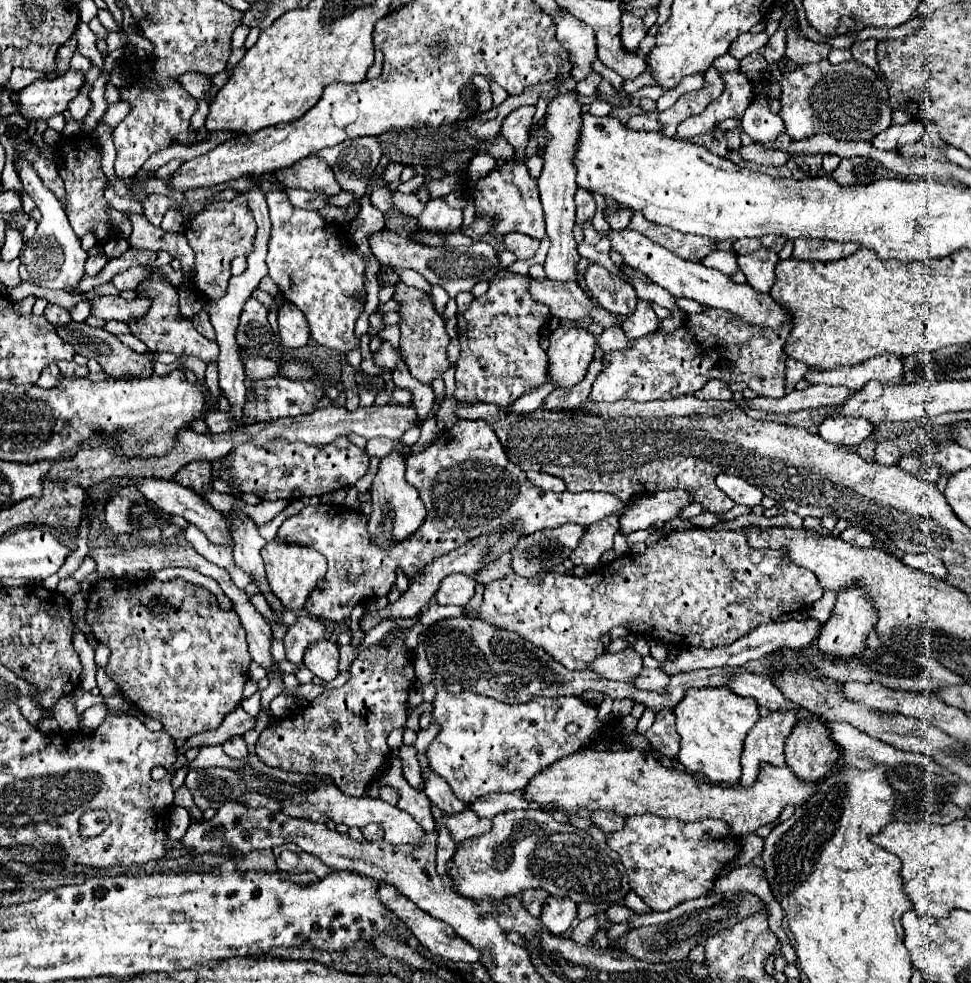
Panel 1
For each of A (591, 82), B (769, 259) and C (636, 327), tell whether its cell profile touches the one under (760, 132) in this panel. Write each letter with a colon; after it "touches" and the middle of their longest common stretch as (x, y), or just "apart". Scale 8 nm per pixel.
A: apart
B: apart
C: apart

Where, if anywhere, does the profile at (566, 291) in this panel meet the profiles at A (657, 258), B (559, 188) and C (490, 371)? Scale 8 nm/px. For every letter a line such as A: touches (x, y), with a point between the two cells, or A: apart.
A: apart
B: touches (561, 281)
C: touches (533, 298)

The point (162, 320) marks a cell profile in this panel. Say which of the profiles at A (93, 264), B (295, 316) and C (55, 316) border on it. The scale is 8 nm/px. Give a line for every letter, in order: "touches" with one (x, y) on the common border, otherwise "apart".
A: apart
B: apart
C: apart

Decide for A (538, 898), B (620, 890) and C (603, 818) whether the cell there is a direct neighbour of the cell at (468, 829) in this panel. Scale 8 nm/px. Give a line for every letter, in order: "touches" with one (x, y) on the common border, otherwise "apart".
A: apart
B: touches (479, 835)
C: apart

